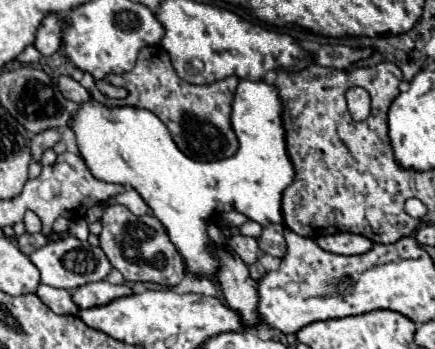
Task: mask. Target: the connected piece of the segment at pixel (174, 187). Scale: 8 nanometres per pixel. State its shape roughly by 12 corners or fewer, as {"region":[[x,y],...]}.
{"region":[[238,82],[224,160],[184,156],[144,108],[88,100],[70,128],[92,176],[132,186],[196,278],[206,228],[282,222],[282,100]]}

